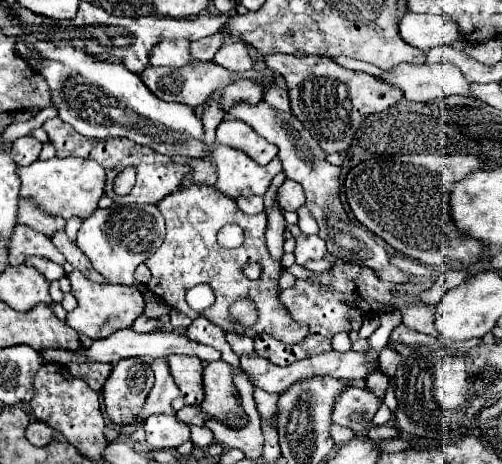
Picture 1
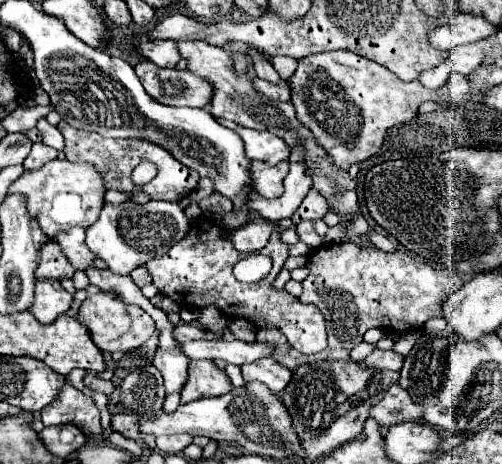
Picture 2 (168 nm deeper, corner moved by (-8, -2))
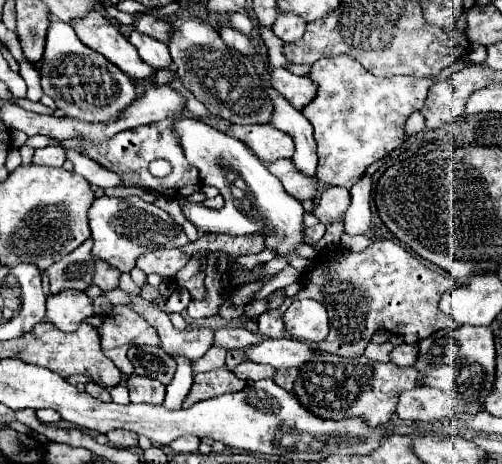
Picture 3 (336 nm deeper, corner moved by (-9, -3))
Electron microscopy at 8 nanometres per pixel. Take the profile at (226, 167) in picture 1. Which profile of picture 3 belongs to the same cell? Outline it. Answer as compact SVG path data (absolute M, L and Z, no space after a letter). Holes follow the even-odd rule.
M277 159L273 163L269 163L269 171L281 181L281 185L285 187L285 191L295 197L295 199L313 199L317 195L317 179L309 179L305 175L301 175L291 159Z

